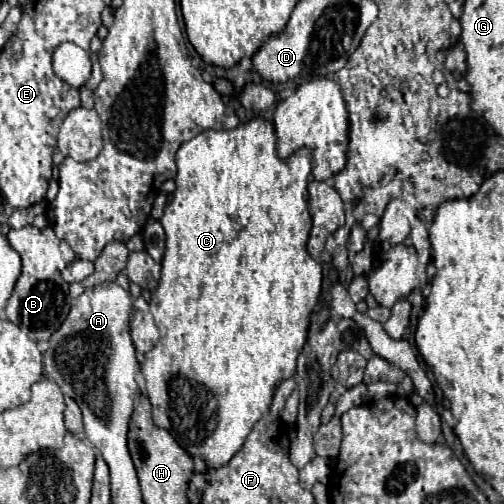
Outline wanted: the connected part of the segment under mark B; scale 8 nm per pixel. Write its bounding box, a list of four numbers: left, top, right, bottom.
[7,224,75,340]

